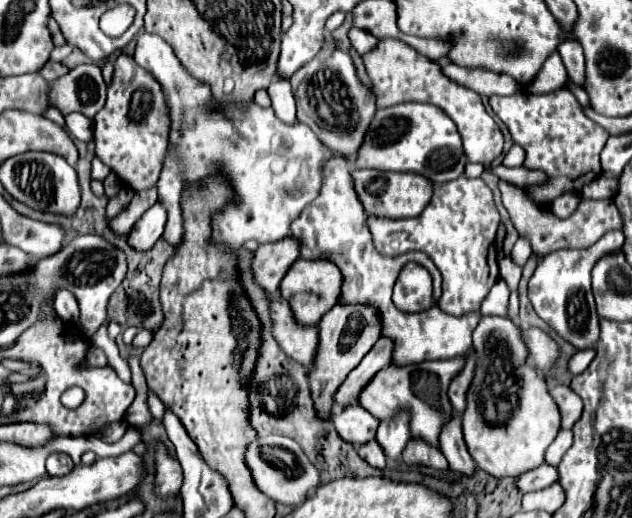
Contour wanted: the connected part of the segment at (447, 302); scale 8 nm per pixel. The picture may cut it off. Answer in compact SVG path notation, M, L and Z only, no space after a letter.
M464 175L450 183L434 185L434 195L418 217L398 219L398 221L368 217L372 239L380 253L400 255L406 251L424 251L436 263L436 267L442 273L442 289L444 289L438 305L442 311L450 315L464 315L470 311L478 311L480 303L484 301L492 285L498 281L500 275L498 275L498 261L496 261L496 249L494 249L498 223L500 223L500 213L496 211L492 191L484 185L482 179L468 179Z

